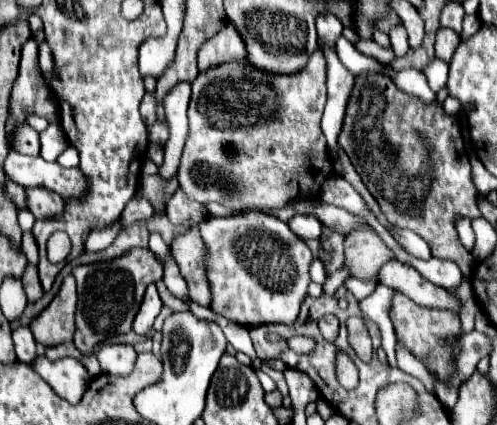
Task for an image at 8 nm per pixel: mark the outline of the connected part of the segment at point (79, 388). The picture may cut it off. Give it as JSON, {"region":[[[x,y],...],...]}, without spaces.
{"region":[[[40,355],[34,359],[32,369],[36,369],[36,373],[40,377],[44,377],[48,381],[48,385],[62,399],[68,399],[70,403],[76,403],[82,397],[82,393],[88,389],[88,381],[90,381],[88,371],[74,357],[50,361],[44,355]]]}

